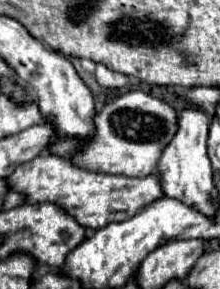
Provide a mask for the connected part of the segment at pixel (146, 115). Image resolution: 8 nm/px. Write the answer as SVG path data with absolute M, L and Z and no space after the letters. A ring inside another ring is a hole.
M132 90L124 96L118 96L112 104L106 104L94 120L96 134L90 142L80 144L78 140L60 138L58 144L50 148L50 152L58 156L70 156L76 166L94 172L146 178L156 172L162 150L170 144L178 130L178 112L164 100L158 100L142 90Z

